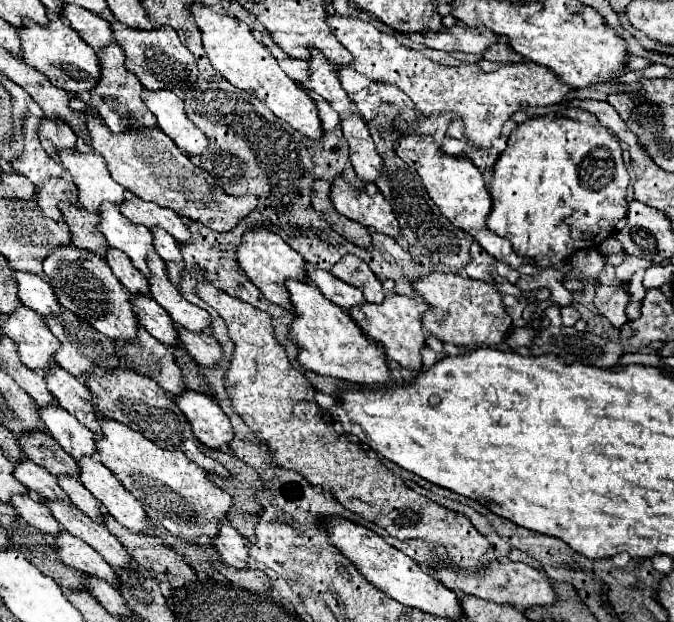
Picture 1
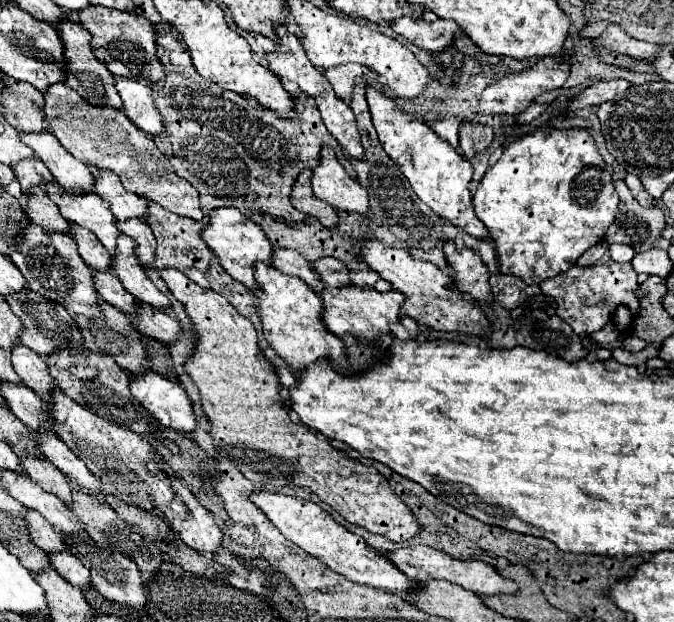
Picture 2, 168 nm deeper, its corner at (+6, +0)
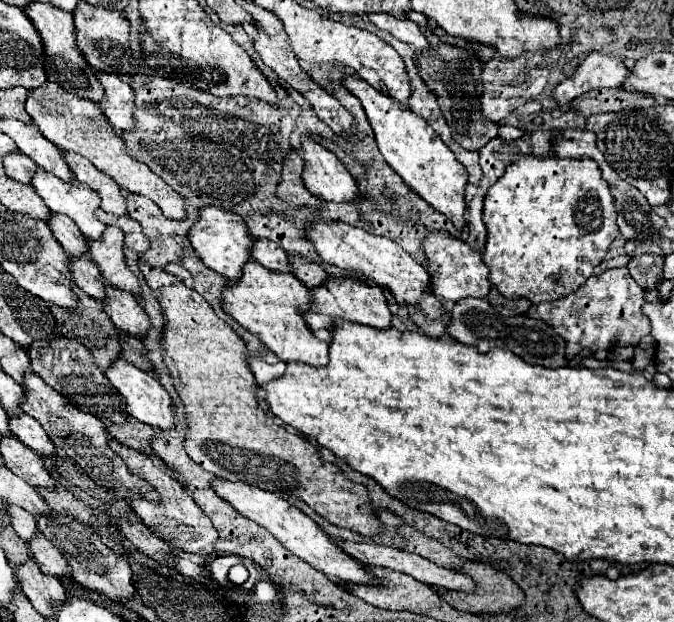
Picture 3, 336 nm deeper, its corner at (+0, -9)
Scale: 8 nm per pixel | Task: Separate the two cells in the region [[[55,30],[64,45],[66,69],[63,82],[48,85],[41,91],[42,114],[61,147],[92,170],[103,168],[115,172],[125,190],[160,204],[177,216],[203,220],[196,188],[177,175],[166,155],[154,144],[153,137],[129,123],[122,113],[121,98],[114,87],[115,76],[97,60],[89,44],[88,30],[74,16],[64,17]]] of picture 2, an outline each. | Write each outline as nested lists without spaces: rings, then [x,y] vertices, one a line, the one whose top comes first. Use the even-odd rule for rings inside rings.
[[[74,16],[64,17],[60,20],[58,26],[55,26],[55,30],[62,40],[62,45],[64,45],[66,69],[63,82],[69,88],[78,92],[89,104],[107,105],[115,110],[121,110],[121,98],[116,92],[116,87],[114,87],[115,76],[110,73],[108,68],[105,68],[105,64],[97,60],[91,44],[89,44],[91,35],[89,35],[88,30]]]
[[[64,82],[48,85],[41,94],[42,114],[49,124],[49,131],[52,131],[65,151],[92,170],[103,168],[115,172],[125,190],[160,204],[177,216],[203,220],[204,214],[200,209],[200,197],[196,188],[177,175],[166,155],[154,144],[153,137],[129,123],[121,110],[107,105],[89,104]]]

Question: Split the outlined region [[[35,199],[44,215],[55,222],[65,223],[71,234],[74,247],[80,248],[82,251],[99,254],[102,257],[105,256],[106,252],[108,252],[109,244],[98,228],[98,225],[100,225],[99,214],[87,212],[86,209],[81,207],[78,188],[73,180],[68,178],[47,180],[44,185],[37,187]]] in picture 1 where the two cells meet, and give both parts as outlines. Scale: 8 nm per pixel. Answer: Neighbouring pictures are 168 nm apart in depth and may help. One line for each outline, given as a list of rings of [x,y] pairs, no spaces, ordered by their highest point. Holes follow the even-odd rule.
[[[68,178],[47,180],[44,185],[37,187],[35,199],[42,213],[59,223],[65,223],[61,203],[81,207],[78,188],[74,181]]]
[[[61,203],[60,207],[64,213],[65,226],[71,234],[73,246],[104,257],[108,252],[109,244],[98,228],[99,214],[87,212],[83,207],[68,203]]]

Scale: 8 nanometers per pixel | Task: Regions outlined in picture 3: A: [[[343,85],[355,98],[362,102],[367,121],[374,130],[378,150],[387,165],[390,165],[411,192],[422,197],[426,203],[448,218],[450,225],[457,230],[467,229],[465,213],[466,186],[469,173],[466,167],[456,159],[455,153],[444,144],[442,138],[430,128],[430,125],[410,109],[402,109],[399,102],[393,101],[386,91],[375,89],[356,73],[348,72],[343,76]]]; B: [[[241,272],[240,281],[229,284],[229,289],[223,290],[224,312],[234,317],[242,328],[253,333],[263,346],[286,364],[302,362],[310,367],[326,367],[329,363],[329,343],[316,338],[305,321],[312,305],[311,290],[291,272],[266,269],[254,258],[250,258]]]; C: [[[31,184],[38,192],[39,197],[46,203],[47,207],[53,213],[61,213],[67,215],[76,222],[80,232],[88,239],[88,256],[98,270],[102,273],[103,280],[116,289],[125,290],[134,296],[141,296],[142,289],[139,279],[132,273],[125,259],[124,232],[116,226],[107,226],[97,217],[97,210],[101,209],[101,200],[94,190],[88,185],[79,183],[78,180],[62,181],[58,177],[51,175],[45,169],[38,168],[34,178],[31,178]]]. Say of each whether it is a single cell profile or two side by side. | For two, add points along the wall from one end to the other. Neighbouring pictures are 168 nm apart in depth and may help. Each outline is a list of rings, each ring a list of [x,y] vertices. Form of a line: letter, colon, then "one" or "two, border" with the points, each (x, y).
A: one
B: one
C: two, border (107, 226), (101, 237), (95, 240), (88, 240)

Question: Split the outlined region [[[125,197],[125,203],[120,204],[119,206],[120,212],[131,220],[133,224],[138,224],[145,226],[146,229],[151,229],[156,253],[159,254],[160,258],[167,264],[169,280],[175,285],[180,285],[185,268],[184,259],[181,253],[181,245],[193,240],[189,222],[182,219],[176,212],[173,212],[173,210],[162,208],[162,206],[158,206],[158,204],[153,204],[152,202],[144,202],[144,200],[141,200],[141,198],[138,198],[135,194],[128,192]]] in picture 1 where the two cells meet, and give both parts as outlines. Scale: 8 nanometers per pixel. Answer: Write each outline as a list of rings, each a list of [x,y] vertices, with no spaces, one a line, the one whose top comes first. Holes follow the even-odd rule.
[[[129,192],[125,197],[125,203],[120,204],[119,209],[133,224],[145,226],[146,229],[164,229],[174,237],[179,245],[193,240],[189,222],[182,219],[173,210],[162,208],[162,206],[152,202],[144,202]]]
[[[157,228],[151,229],[151,231],[154,237],[156,253],[167,264],[169,280],[175,285],[180,285],[185,268],[181,245],[164,229]]]

